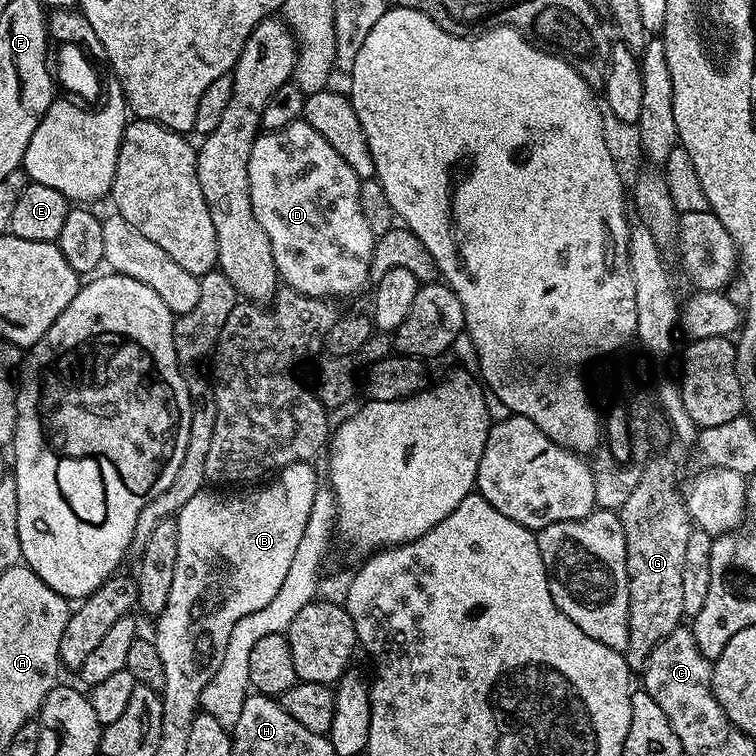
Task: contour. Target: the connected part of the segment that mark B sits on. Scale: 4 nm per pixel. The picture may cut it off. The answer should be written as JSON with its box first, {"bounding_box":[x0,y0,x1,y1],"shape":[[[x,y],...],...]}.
{"bounding_box":[154,462,318,669],"shape":[[[294,462],[281,468],[278,478],[245,491],[248,492],[245,496],[235,496],[232,490],[201,490],[176,513],[178,566],[174,570],[168,604],[155,621],[154,634],[158,656],[165,668],[220,669],[234,626],[238,626],[246,614],[262,610],[262,606],[282,590],[282,582],[286,582],[286,574],[290,574],[290,562],[294,562],[294,554],[298,554],[298,542],[302,542],[302,534],[306,534],[306,522],[318,491],[312,467],[309,462]]]}

